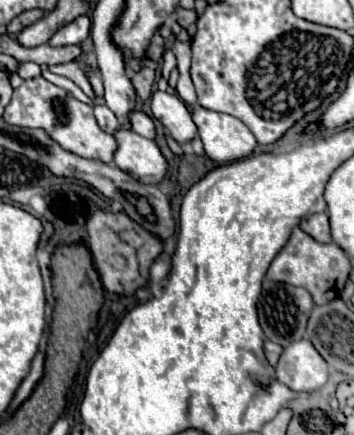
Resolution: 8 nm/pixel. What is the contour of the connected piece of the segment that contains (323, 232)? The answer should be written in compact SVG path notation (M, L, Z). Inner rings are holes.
M313 214L305 220L301 220L299 228L309 234L311 238L315 238L317 242L331 242L331 234L329 234L329 218L327 214Z

